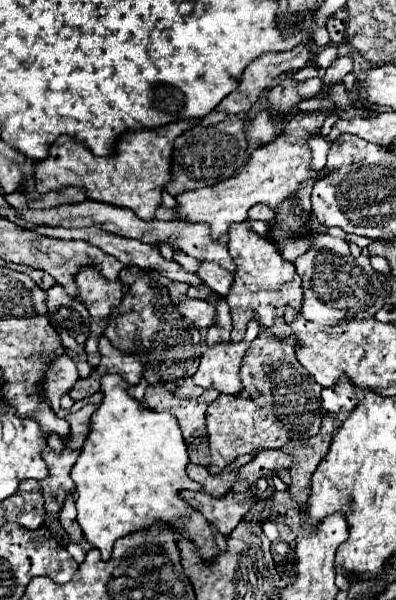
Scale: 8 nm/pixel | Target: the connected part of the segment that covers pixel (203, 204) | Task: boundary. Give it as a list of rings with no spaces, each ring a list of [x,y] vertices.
[[[299,111],[291,121],[285,131],[285,135],[279,135],[275,141],[255,149],[249,155],[249,163],[245,163],[243,171],[233,175],[233,179],[225,179],[213,187],[203,187],[197,191],[185,191],[177,195],[177,213],[179,219],[183,221],[193,221],[193,223],[209,223],[213,229],[213,239],[219,239],[231,223],[247,221],[247,211],[257,205],[265,203],[271,209],[281,203],[281,199],[289,197],[299,189],[299,185],[307,179],[321,179],[323,169],[317,171],[311,165],[311,149],[307,145],[309,137],[319,135],[325,119],[331,113],[327,111]]]

